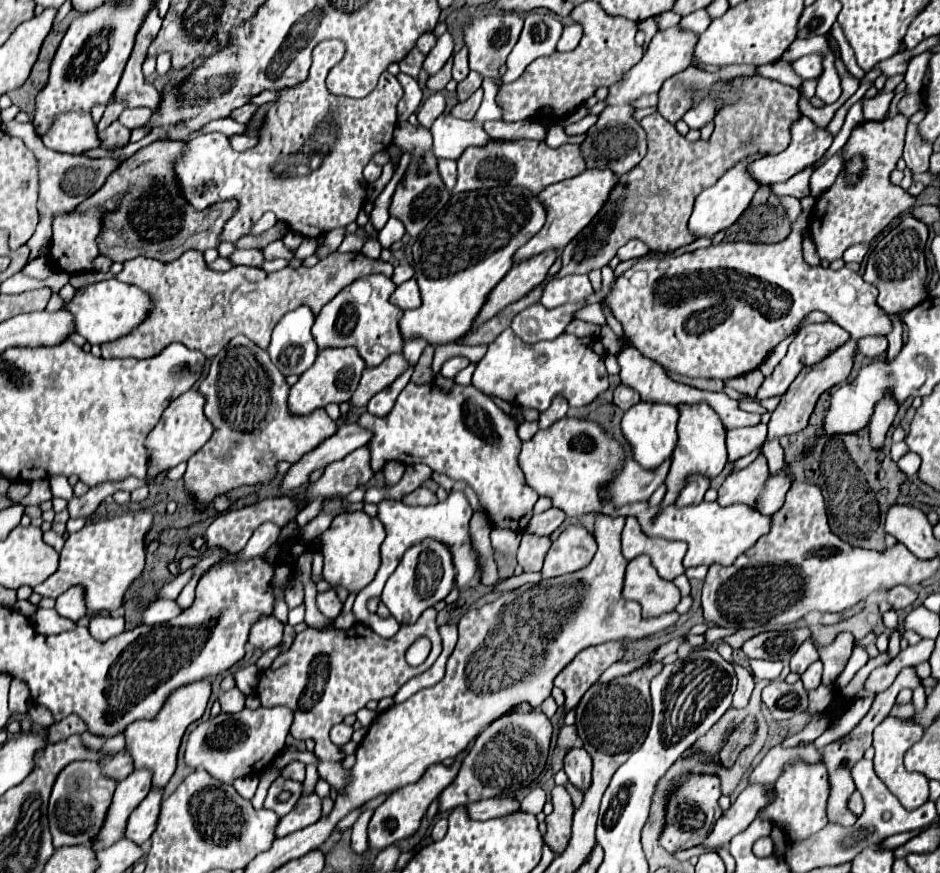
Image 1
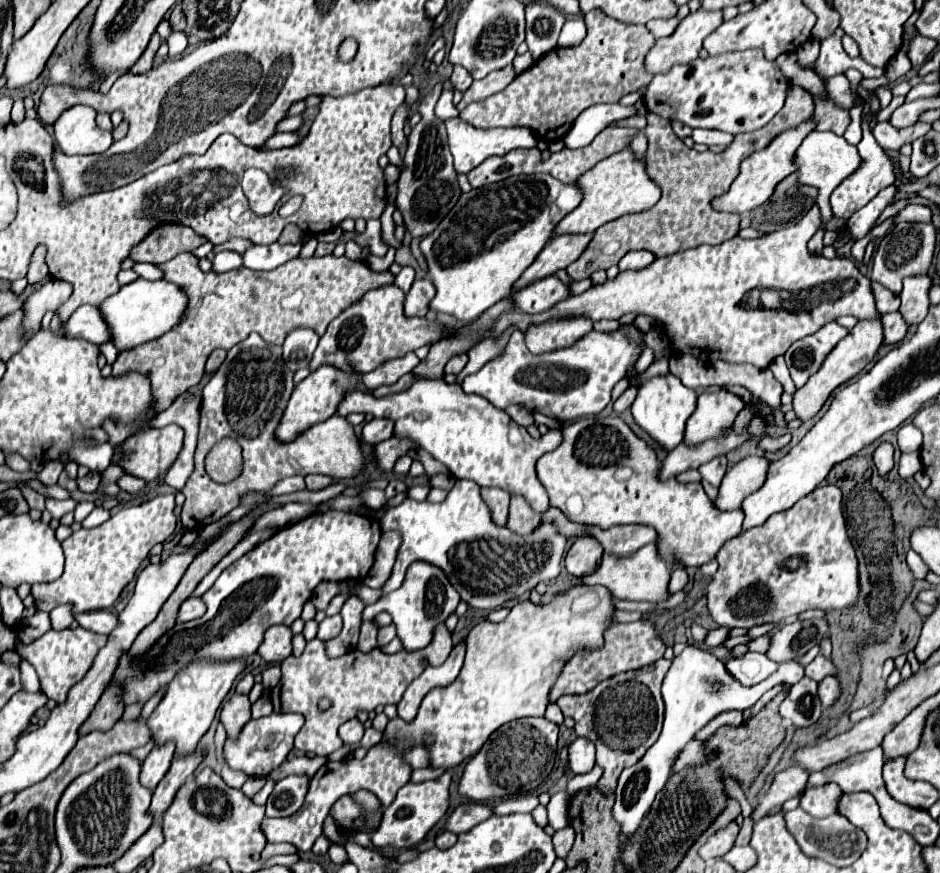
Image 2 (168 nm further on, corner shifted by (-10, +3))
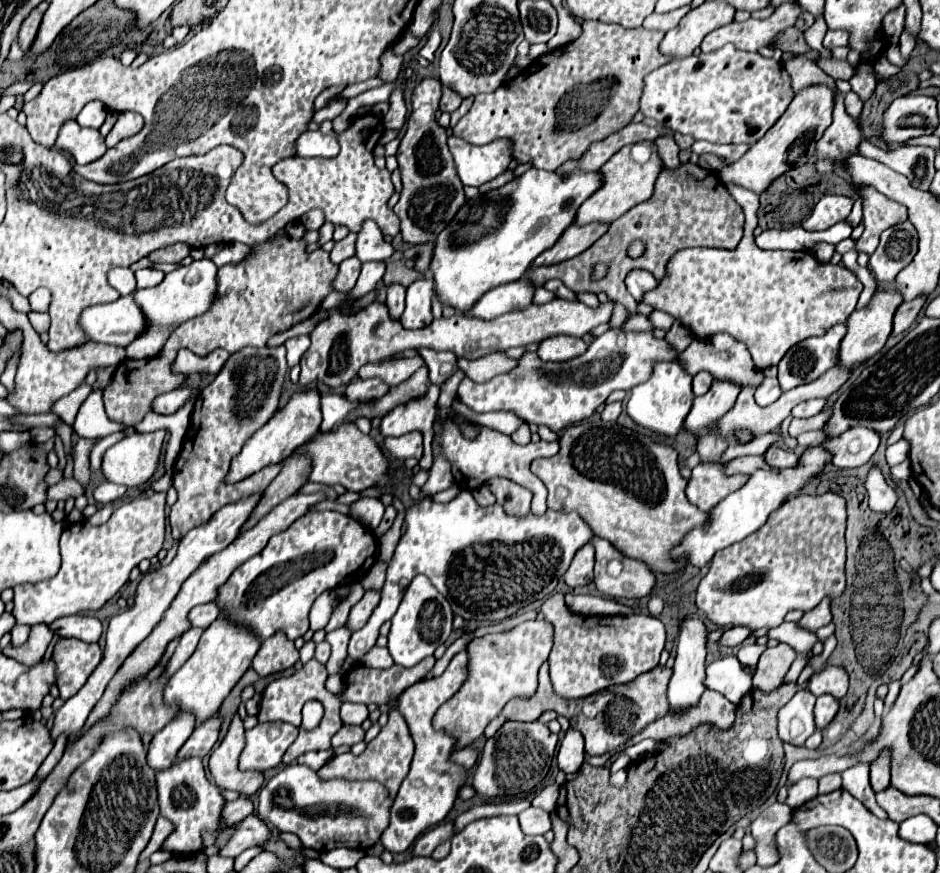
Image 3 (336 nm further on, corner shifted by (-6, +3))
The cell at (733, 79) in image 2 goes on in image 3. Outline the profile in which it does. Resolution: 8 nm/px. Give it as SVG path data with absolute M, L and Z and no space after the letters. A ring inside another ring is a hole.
M724 45L722 49L716 49L712 53L700 53L670 61L646 75L644 83L644 93L640 99L640 111L644 113L644 117L652 117L672 131L710 143L756 143L782 117L790 101L794 99L790 77L780 61L762 57L760 53L740 51L732 45Z

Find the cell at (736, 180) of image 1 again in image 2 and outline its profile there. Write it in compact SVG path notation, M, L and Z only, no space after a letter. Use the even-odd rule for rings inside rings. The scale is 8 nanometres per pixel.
M808 119L808 121L802 121L798 127L792 127L792 129L786 129L782 131L780 135L776 135L766 149L762 151L756 151L752 155L748 155L742 163L740 163L740 175L734 179L734 183L730 185L730 191L716 197L712 201L712 207L716 207L716 211L728 211L728 213L746 213L746 211L752 211L756 207L760 207L764 201L770 199L774 187L784 179L788 177L790 173L796 171L796 163L794 163L794 157L796 157L796 151L800 147L800 143L804 141L804 137L808 133L812 133L816 129L816 119Z

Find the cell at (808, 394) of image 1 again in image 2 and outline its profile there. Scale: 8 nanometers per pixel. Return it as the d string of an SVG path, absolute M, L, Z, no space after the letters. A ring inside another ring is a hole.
M864 319L864 321L858 321L856 327L828 355L828 359L824 361L822 369L816 375L812 375L808 379L808 383L794 393L794 411L800 417L800 421L808 421L810 417L814 417L822 409L822 405L826 403L828 395L838 385L842 385L844 381L852 379L852 377L856 377L874 359L874 355L878 353L882 341L884 341L884 327L882 327L882 321L880 319Z

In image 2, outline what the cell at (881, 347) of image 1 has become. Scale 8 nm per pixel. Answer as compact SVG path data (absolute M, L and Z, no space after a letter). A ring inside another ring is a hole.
M900 311L882 315L882 323L884 323L884 343L886 345L900 343L908 333L908 323L902 319Z

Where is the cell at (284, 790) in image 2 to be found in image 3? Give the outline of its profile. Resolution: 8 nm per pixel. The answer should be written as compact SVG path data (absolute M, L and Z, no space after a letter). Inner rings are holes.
M292 763L284 767L260 789L258 815L272 823L278 831L290 831L300 837L304 847L320 853L350 847L370 849L388 827L388 811L392 799L380 783L350 783L344 779L320 779L306 765Z

